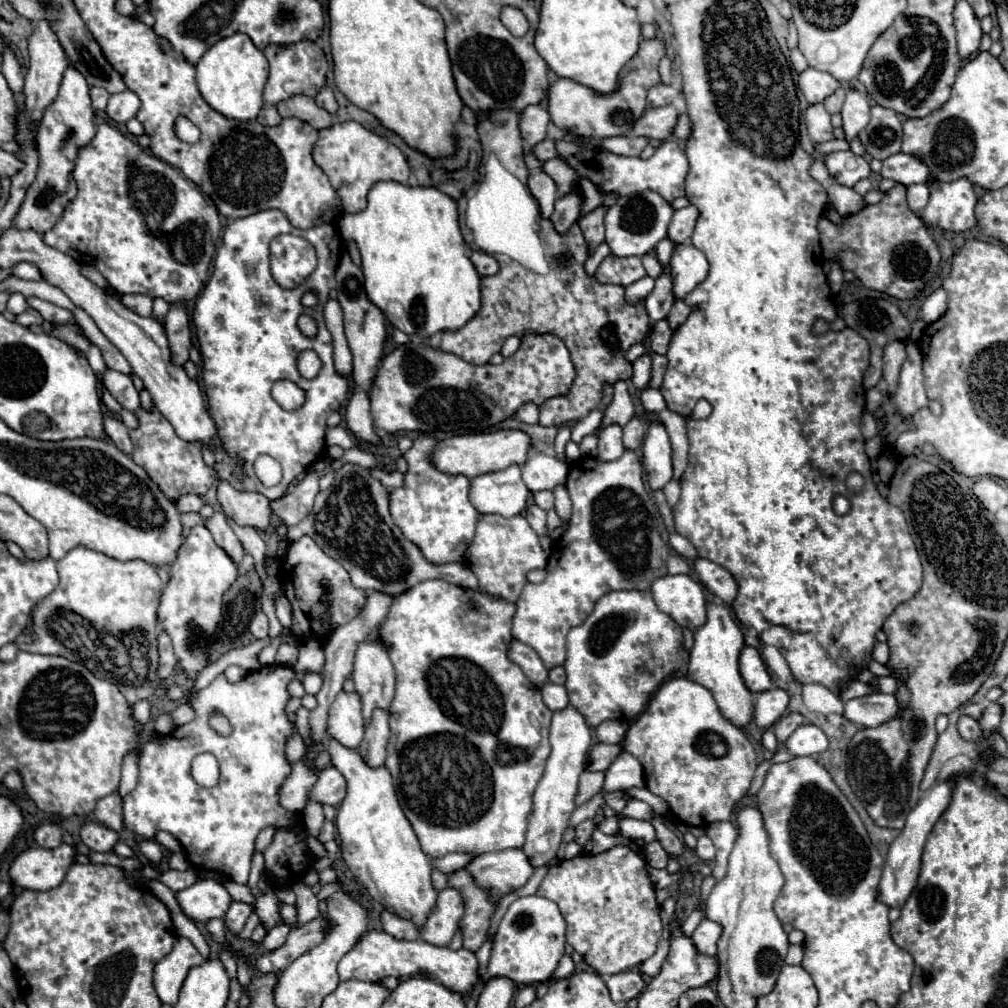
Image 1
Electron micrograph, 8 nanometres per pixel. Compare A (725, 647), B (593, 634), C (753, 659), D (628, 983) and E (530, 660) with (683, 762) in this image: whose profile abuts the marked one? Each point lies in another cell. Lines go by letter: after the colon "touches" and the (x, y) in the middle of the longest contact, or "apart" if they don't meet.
A: touches (714, 701)
B: touches (653, 694)
C: apart
D: apart
E: apart

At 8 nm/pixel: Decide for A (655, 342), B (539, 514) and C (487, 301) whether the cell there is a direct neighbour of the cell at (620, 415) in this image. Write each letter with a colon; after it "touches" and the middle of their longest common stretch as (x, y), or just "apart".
A: apart
B: apart
C: touches (620, 379)

